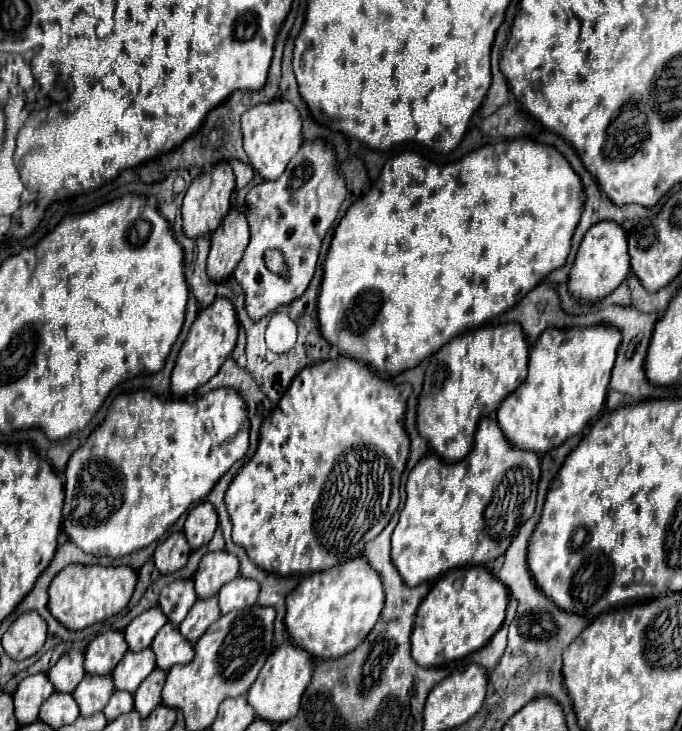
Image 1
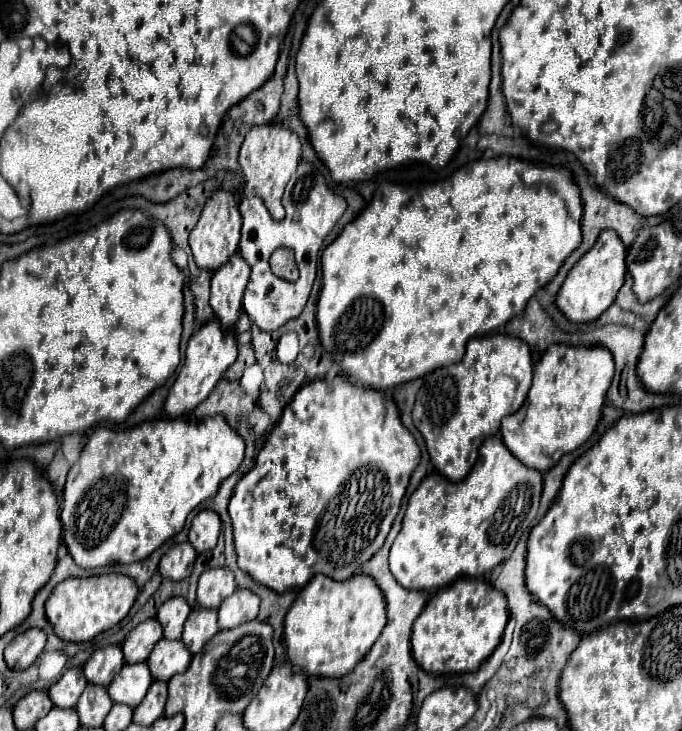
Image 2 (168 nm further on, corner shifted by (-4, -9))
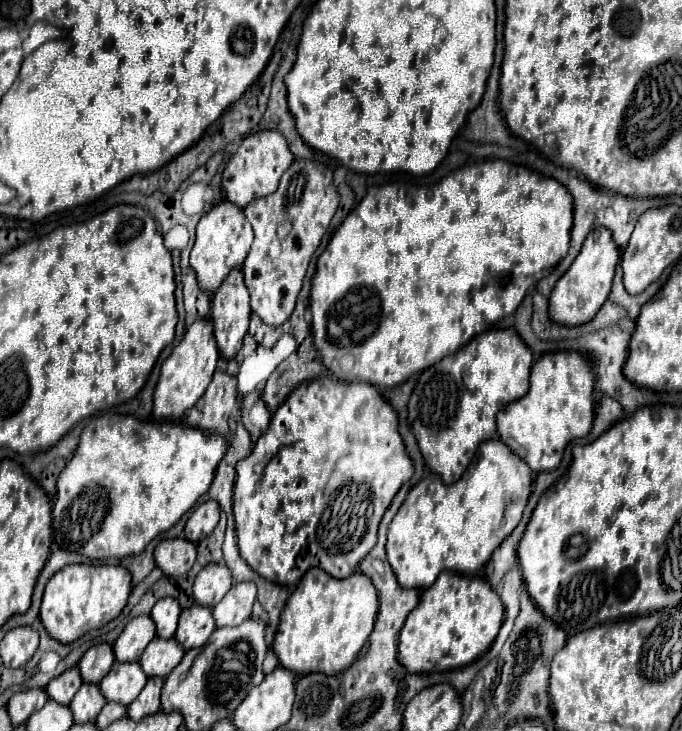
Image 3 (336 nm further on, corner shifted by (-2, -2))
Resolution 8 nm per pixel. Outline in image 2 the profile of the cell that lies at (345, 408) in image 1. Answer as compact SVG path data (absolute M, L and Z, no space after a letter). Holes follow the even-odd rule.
M338 373L330 383L326 379L314 379L306 385L302 385L298 389L298 393L294 395L294 399L284 407L280 421L270 431L266 445L262 447L262 451L256 457L256 465L250 469L250 473L246 473L238 481L234 495L230 499L228 511L230 511L232 527L234 527L234 547L238 553L238 565L254 581L258 581L264 587L270 587L272 591L278 591L278 593L288 591L292 587L304 587L318 573L324 573L326 577L332 577L336 581L344 581L344 579L352 577L384 545L384 539L392 527L394 517L398 515L398 509L400 509L402 497L406 493L410 475L416 469L418 461L420 461L420 449L418 449L414 437L402 425L400 411L388 393L374 391L368 387L360 387L360 385L352 383L350 379L346 379L346 375L342 375L342 373Z

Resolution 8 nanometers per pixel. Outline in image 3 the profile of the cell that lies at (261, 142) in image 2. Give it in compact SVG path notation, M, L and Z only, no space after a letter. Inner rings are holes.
M264 130L264 132L248 134L238 144L238 148L230 156L230 160L226 162L226 168L222 172L222 188L226 192L226 200L244 208L252 200L272 194L278 186L280 176L286 172L286 168L292 164L292 160L294 160L294 156L288 150L288 144L280 132Z

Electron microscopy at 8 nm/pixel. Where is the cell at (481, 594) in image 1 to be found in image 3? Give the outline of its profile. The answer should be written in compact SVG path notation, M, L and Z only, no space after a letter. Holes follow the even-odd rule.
M444 572L432 588L422 592L418 606L408 614L398 640L398 662L412 674L462 668L490 648L502 622L504 604L484 578Z

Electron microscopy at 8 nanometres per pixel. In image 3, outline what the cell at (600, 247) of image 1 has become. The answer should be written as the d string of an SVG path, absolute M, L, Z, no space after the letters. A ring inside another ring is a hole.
M596 228L594 232L590 232L580 254L576 256L568 272L556 282L550 294L550 306L548 306L550 320L562 326L580 326L590 322L608 298L618 260L620 260L620 250L614 244L608 228Z

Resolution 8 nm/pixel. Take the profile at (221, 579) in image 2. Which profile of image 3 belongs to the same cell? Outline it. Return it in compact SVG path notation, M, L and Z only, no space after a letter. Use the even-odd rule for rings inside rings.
M208 564L194 582L194 598L198 604L214 608L232 588L232 574L224 564Z

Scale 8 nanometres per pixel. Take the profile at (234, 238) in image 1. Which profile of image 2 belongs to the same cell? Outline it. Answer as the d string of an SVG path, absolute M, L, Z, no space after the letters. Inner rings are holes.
M234 255L230 263L224 263L218 271L214 271L210 305L222 327L234 327L242 307L242 293L246 289L248 277L250 265L240 255Z

